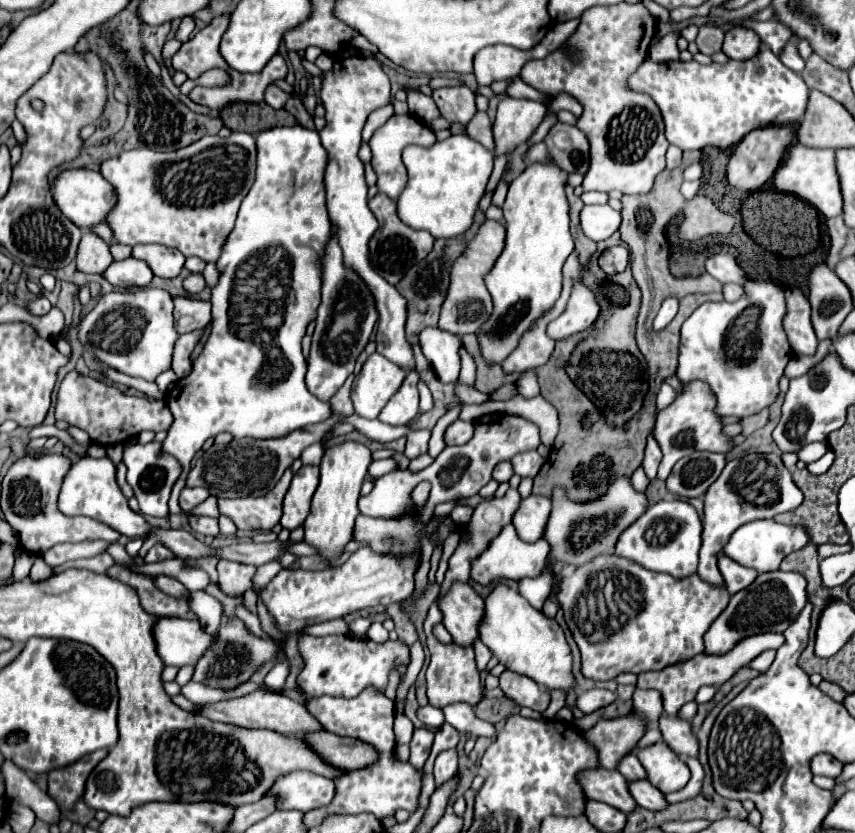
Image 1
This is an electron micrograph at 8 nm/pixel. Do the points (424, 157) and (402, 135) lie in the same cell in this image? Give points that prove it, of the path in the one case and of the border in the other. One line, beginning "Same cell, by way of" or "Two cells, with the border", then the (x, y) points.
Two cells, with the border (397, 201), (408, 183), (408, 171), (402, 158), (403, 151), (408, 146), (413, 145), (430, 148), (430, 146), (437, 142)

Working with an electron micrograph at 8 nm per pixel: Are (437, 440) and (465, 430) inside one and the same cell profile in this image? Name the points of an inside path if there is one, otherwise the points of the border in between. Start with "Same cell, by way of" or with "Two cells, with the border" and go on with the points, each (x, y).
Two cells, with the border (447, 445), (444, 438), (446, 430), (457, 419), (459, 419)

